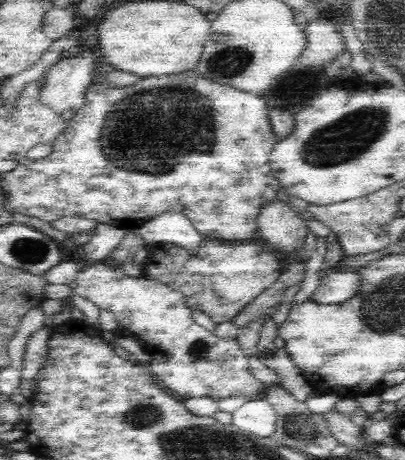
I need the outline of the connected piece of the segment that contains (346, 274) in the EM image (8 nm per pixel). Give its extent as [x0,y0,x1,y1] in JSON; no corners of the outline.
[309,269,361,304]

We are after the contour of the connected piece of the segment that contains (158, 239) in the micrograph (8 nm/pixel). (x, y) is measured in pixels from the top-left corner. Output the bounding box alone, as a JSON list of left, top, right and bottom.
[132,212,202,252]

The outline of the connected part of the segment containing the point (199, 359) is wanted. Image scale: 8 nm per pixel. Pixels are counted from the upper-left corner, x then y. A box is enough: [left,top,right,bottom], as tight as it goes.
[72,262,266,400]

